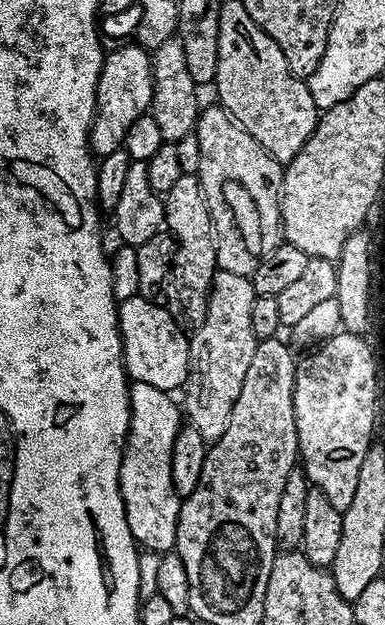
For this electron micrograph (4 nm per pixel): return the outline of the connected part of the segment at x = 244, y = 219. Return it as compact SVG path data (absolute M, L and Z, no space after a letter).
M205 106L196 115L195 134L198 136L198 177L210 212L212 233L216 236L216 265L226 272L252 275L254 268L276 246L281 245L280 189L284 183L284 166L254 136L250 136L229 115L223 106Z

